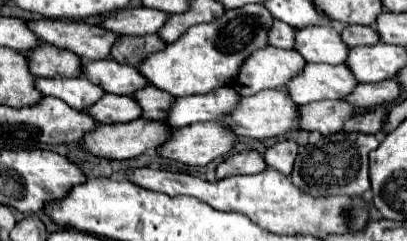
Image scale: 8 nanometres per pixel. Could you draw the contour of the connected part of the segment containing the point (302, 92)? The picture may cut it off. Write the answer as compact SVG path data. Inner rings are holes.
M307 63L301 73L287 81L285 93L293 103L305 105L321 99L341 99L349 95L355 85L353 73L343 65Z

